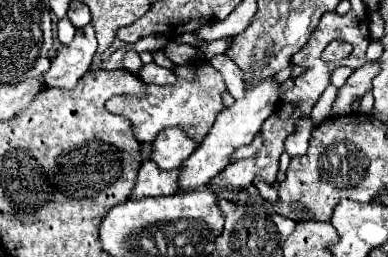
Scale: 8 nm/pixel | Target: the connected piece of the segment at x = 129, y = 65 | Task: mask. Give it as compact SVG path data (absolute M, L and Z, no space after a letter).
M129 49L127 53L125 53L125 57L123 57L123 69L125 71L131 71L131 73L137 73L139 69L141 69L141 59L139 59L139 53L137 51L133 51L133 49Z

